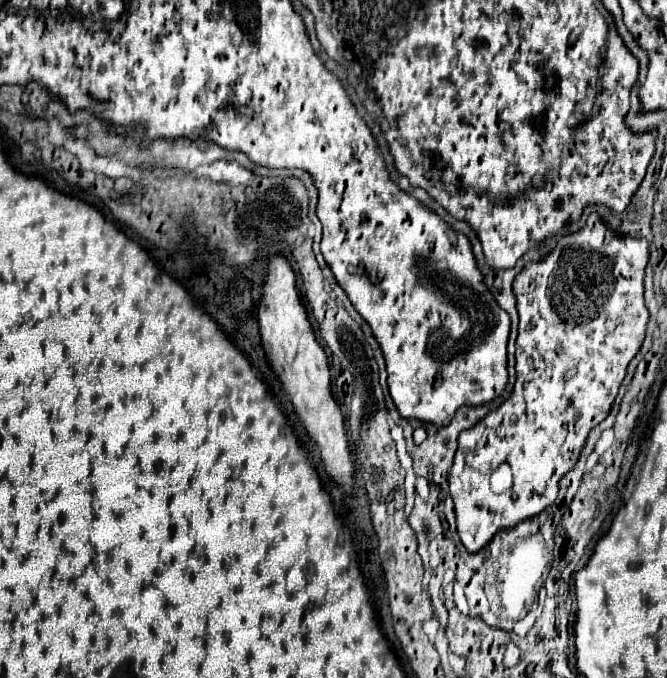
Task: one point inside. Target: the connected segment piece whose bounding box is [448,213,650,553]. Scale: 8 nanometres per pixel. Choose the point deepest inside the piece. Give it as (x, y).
(582, 316)

